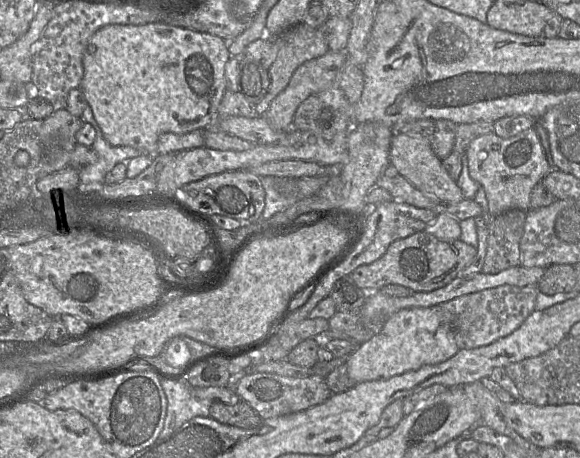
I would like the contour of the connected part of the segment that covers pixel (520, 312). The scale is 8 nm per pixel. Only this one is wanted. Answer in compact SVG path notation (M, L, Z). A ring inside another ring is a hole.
M502 285L460 296L439 304L439 307L452 325L458 348L472 349L491 344L516 330L535 310L538 293L538 285Z

